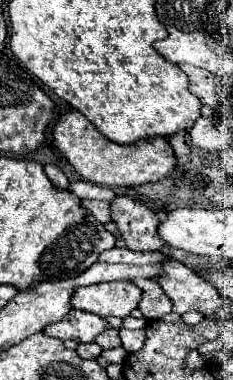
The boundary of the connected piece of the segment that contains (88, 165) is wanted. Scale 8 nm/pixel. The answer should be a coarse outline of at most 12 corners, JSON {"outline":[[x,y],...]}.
{"outline":[[81,113],[53,131],[87,181],[157,183],[177,167],[167,137],[117,145]]}

